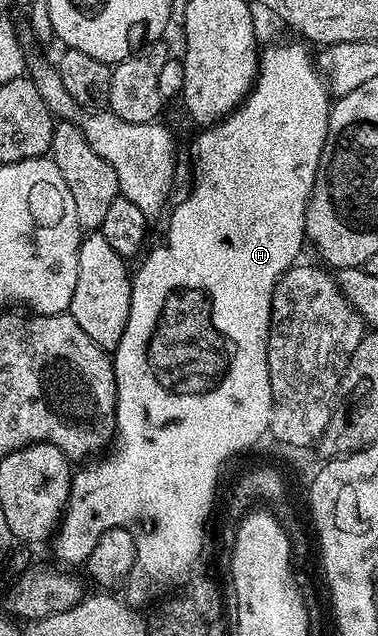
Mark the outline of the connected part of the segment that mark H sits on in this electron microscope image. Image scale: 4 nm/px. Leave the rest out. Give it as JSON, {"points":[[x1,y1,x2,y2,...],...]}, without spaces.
{"points":[[297,41,298,43,282,43,279,47,270,47,261,52,260,55,260,70,258,72,257,79,254,80,254,87,250,90,250,94,246,96,246,99,241,103,236,110,230,115,225,115,219,123,209,124,205,129,198,135,198,140,194,143,194,155,198,158,198,176,194,179,194,188,190,191,190,196,175,209,170,215,170,224,166,227,166,243,162,243,142,264,139,265,138,271,133,272,132,282,130,284,130,308,128,309,128,325,124,329,124,337,120,337,120,345,112,352,112,362,114,365,114,380,116,381,116,409,114,410,114,429,116,432,116,442,113,444,112,450,105,456,107,457,103,463,91,462,89,465,82,465,82,467,73,472,72,478,70,480,70,496,66,502,66,510,59,522,58,530,53,536,52,544,54,543,54,555,59,564,62,565,74,565,70,563,78,563,78,565,85,564,87,557,92,553,92,549,96,549,96,541,100,541,100,537,108,529,124,529,128,533,132,533,132,537,136,541,136,549,138,550,138,561,132,565,132,573,128,580,128,587,134,590,134,595,138,599,143,599,144,602,150,603,153,599,155,601,161,600,163,597,169,596,174,590,173,587,178,587,186,578,188,580,195,574,196,568,199,566,198,558,202,555,202,542,206,539,206,518,210,515,210,510,214,507,214,486,218,483,218,470,222,467,222,462,225,459,230,459,233,457,237,451,242,451,245,447,250,447,258,438,263,434,264,436,269,432,270,429,270,418,272,417,272,385,270,384,270,378,268,377,268,349,266,348,266,342,270,336,270,310,272,309,272,293,274,292,274,287,280,281,280,277,288,270,290,267,295,266,299,262,298,254,302,251,302,243,307,242,306,237,306,210,308,209,308,201,310,200,310,194,314,188,314,182,316,181,316,173,318,172,318,166,322,160,322,150,326,144,326,138,328,137,328,125,330,124,330,108,332,106,332,95,328,90,327,80,324,78,323,72,319,70,316,66,315,60,312,55,306,52,307,44,302,41]]}

